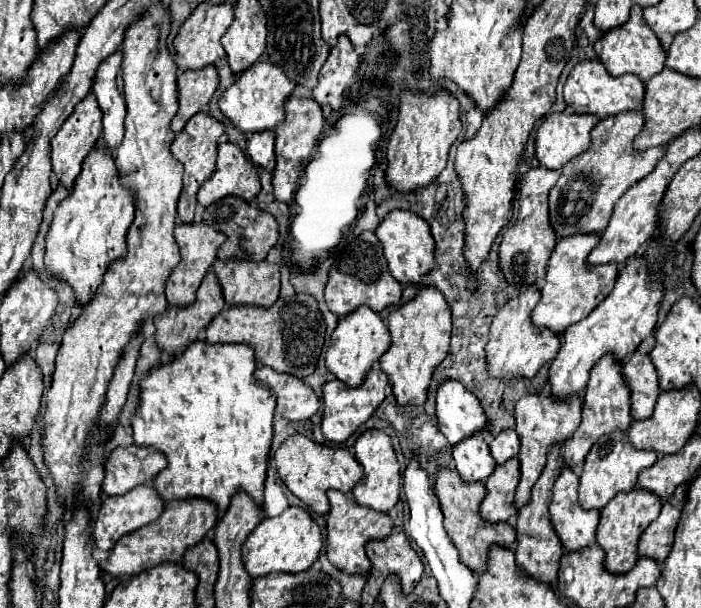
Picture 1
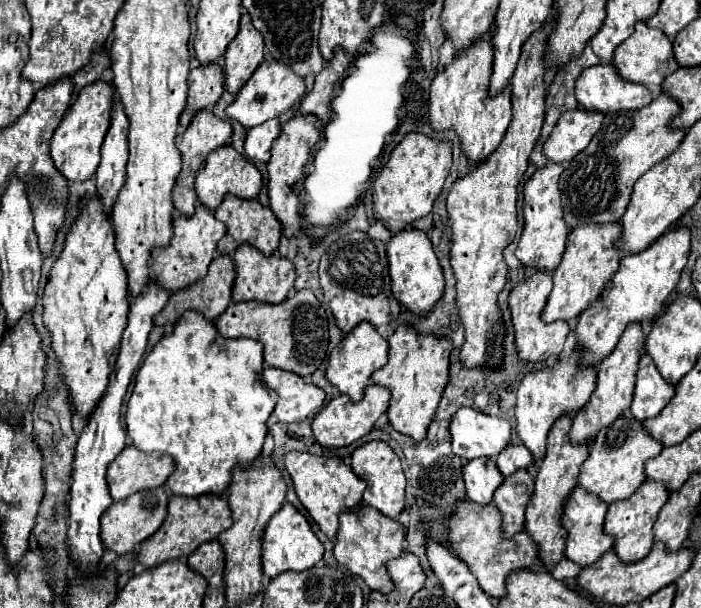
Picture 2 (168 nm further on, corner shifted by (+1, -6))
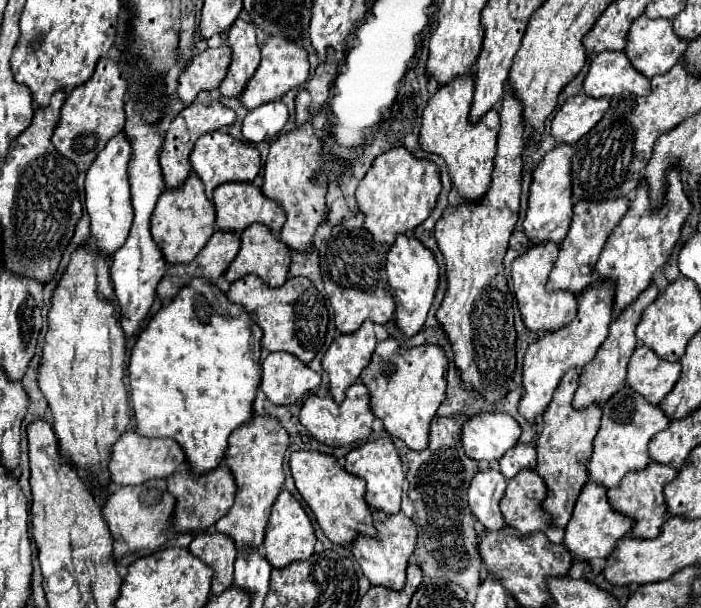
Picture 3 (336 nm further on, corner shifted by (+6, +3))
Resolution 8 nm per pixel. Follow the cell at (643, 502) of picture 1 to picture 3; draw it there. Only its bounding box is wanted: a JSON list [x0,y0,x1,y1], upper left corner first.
[607,462,677,538]

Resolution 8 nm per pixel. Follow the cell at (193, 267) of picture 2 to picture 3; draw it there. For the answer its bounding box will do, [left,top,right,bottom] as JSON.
[151,172,215,264]

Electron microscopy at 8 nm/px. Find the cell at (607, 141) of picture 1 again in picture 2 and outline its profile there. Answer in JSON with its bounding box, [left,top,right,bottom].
[560,95,684,229]

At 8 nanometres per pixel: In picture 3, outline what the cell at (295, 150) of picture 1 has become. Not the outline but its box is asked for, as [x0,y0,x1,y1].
[263,124,327,254]

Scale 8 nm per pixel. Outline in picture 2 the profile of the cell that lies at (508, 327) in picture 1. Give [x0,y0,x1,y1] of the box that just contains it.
[508,271,568,363]

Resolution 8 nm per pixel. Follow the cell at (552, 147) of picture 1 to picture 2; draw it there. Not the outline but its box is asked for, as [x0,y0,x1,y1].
[542,109,604,165]

